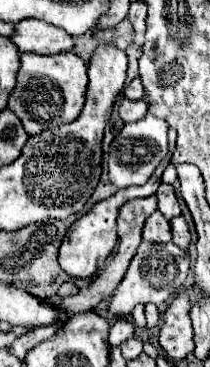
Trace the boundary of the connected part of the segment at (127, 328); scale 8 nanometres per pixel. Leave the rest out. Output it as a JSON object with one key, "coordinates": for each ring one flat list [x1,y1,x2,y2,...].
{"coordinates":[[118,318,110,328,110,346,120,346,124,340,134,336,134,324,126,318]]}

